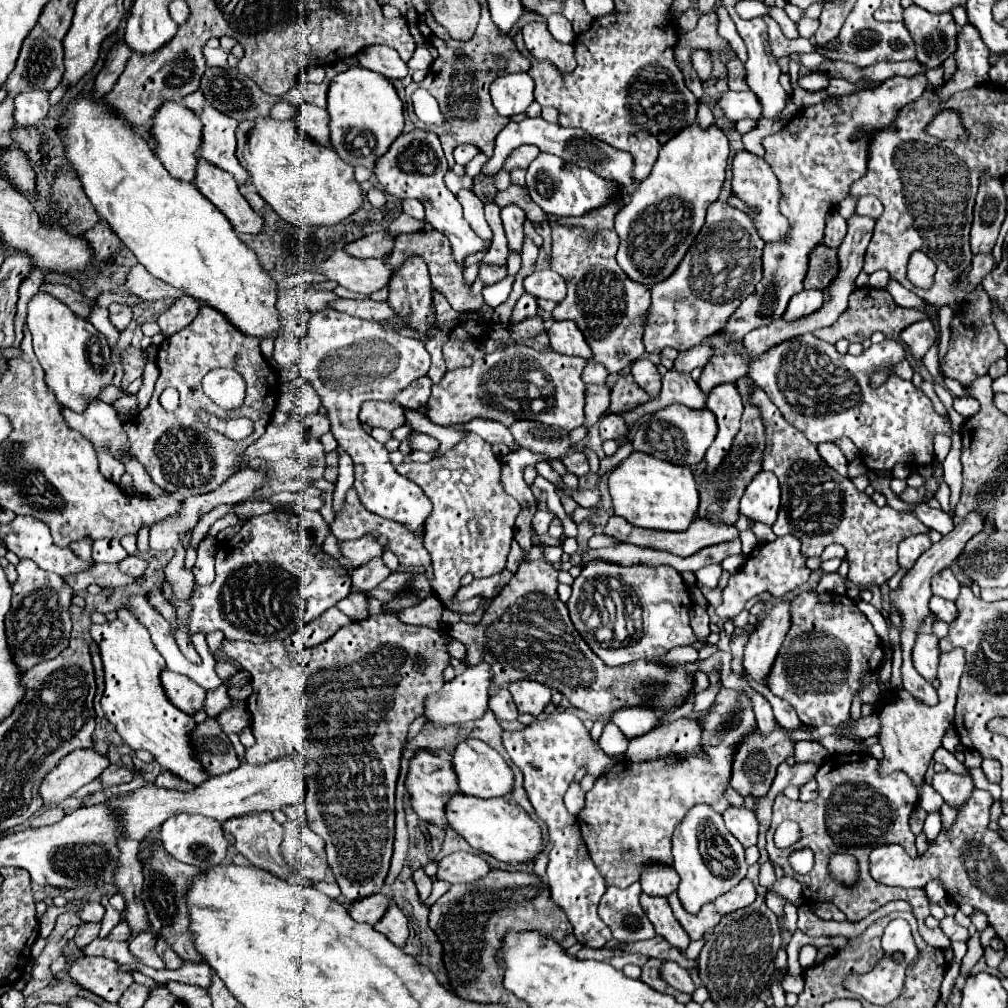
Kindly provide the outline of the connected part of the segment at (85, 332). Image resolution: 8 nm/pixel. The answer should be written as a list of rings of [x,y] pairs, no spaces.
[[[38,292],[28,302],[26,326],[34,338],[34,352],[46,372],[46,386],[56,394],[56,400],[74,410],[84,412],[86,402],[98,398],[100,390],[112,382],[114,364],[110,362],[110,346],[88,320],[78,318],[64,302],[52,294]]]

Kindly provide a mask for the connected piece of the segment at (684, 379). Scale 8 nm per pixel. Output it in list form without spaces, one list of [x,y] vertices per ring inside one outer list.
[[[668,370],[662,378],[662,392],[656,400],[650,400],[620,415],[624,416],[626,422],[633,427],[644,414],[656,412],[670,404],[684,404],[688,408],[706,408],[706,394],[700,390],[698,382],[692,380],[692,376],[684,376],[678,374],[676,370]]]

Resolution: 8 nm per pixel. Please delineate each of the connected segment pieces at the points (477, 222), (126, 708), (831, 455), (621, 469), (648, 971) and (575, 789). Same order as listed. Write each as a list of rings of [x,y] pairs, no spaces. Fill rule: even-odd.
[[[464,188],[458,192],[458,200],[464,208],[464,218],[468,220],[468,224],[472,226],[472,230],[480,236],[480,238],[492,238],[492,230],[484,218],[484,204],[472,194],[470,188]]]
[[[120,606],[116,608],[114,620],[90,626],[90,638],[96,642],[104,666],[104,694],[100,706],[106,718],[116,726],[124,744],[132,750],[148,750],[162,768],[194,786],[208,780],[208,774],[202,774],[202,766],[194,760],[194,752],[190,750],[188,734],[196,722],[168,702],[160,686],[160,672],[166,668],[166,662],[154,648],[146,626],[138,622],[128,606]]]
[[[822,442],[822,444],[818,444],[816,448],[818,448],[818,454],[824,458],[824,462],[826,462],[828,466],[832,466],[838,474],[848,476],[848,474],[846,474],[848,462],[846,462],[842,450],[840,450],[836,444],[832,444],[832,442]]]
[[[632,452],[626,460],[622,460],[608,476],[608,488],[614,504],[614,512],[622,516],[626,522],[640,526],[640,528],[654,528],[654,530],[686,530],[698,510],[698,488],[688,466],[676,466],[664,460],[650,458],[650,454]]]
[[[650,958],[650,960],[642,966],[642,976],[640,976],[640,980],[642,980],[644,984],[648,984],[650,988],[658,990],[658,992],[664,992],[664,994],[674,996],[674,988],[668,986],[666,982],[662,982],[662,978],[660,978],[660,974],[658,974],[658,970],[662,968],[662,962],[664,962],[664,960]]]
[[[576,782],[570,784],[570,788],[564,796],[564,804],[566,804],[566,808],[570,810],[572,816],[576,816],[584,808],[584,792],[580,790],[580,786]]]

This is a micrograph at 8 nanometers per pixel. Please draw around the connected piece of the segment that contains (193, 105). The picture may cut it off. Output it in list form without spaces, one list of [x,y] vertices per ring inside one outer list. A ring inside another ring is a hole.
[[[196,90],[196,92],[188,94],[188,96],[182,100],[182,104],[184,104],[184,106],[188,106],[190,110],[194,110],[196,114],[200,114],[200,112],[202,112],[204,102],[206,102],[206,98],[204,98],[204,94],[202,94],[200,90]]]

